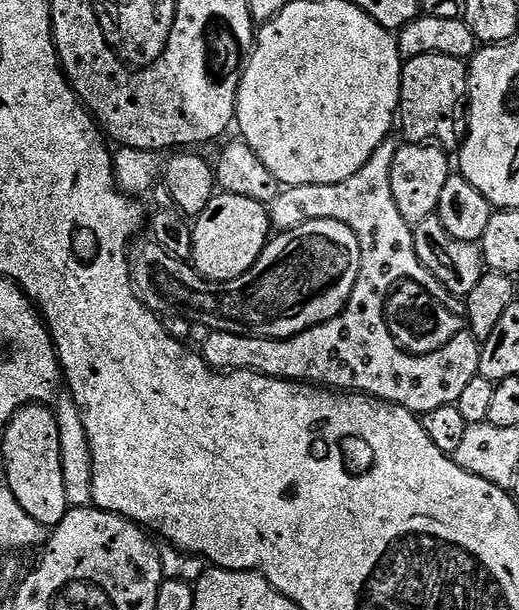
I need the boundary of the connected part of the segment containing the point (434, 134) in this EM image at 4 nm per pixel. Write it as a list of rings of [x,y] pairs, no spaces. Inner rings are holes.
[[[420,55],[404,60],[401,68],[401,106],[399,131],[411,143],[456,148],[463,139],[463,124],[467,119],[469,69],[453,55]]]

